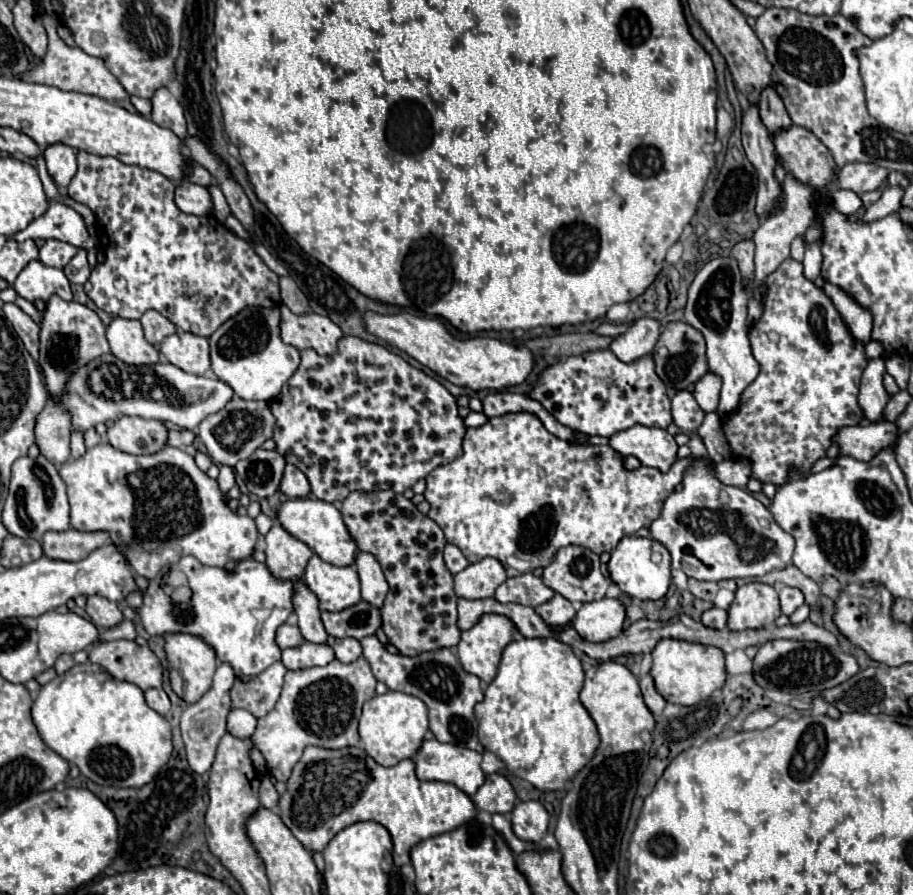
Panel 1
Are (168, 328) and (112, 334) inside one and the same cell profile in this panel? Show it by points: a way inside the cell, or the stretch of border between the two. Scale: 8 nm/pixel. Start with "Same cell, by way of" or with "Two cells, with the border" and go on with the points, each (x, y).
Two cells, with the border (139, 320), (140, 324), (142, 325), (142, 330), (144, 336), (146, 337), (146, 340), (148, 340), (150, 344), (158, 346)

